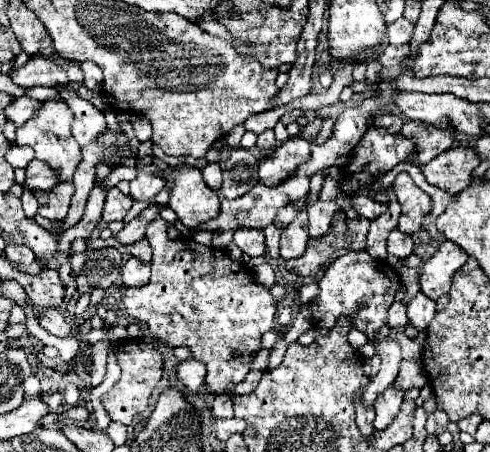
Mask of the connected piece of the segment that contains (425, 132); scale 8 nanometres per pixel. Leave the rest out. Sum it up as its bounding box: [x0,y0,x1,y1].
[401,122,453,164]

